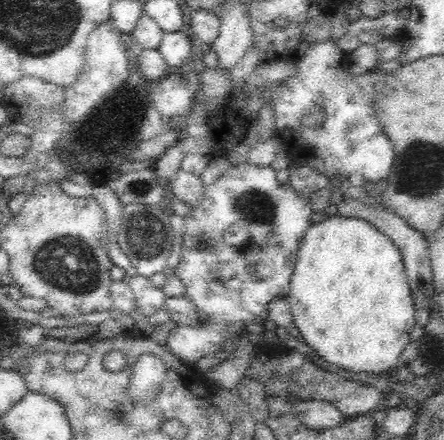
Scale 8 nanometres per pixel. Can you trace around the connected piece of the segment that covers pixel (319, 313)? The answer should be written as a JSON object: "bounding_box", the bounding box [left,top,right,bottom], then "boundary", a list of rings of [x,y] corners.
{"bounding_box":[284,214,416,378],"boundary":[[[339,214],[313,223],[306,230],[284,299],[293,318],[292,330],[322,360],[348,372],[365,372],[370,378],[374,378],[374,375],[391,377],[400,354],[410,342],[408,332],[416,322],[414,298],[399,248],[389,236],[384,236],[383,232],[366,220],[346,218]]]}

